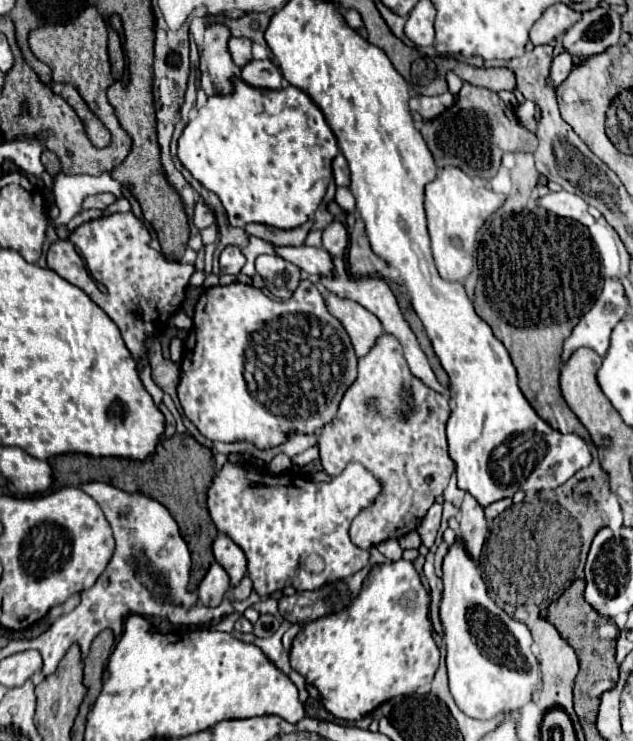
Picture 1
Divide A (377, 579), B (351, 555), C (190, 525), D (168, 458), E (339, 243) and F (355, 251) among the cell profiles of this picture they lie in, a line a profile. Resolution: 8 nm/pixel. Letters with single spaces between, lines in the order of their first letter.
A
B
C D
E
F

